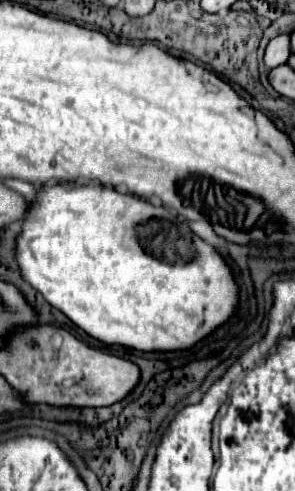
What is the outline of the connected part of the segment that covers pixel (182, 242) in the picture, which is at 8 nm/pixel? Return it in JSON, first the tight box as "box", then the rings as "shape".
{"box":[18,186,240,352],"shape":[[[44,186],[22,220],[18,264],[24,280],[86,334],[104,344],[118,344],[142,352],[194,348],[236,314],[240,300],[240,286],[234,280],[232,268],[184,220],[178,220],[164,206],[154,206],[132,194],[120,194],[114,188],[104,190],[102,186]]]}

